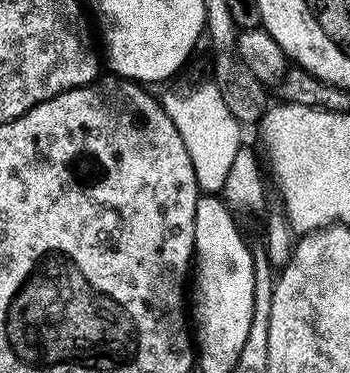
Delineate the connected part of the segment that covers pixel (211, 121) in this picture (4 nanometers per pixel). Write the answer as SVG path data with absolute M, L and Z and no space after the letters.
M207 82L190 90L170 92L163 96L162 103L188 149L199 189L206 194L221 193L236 152L244 140L242 125L232 116L222 94L214 83Z

